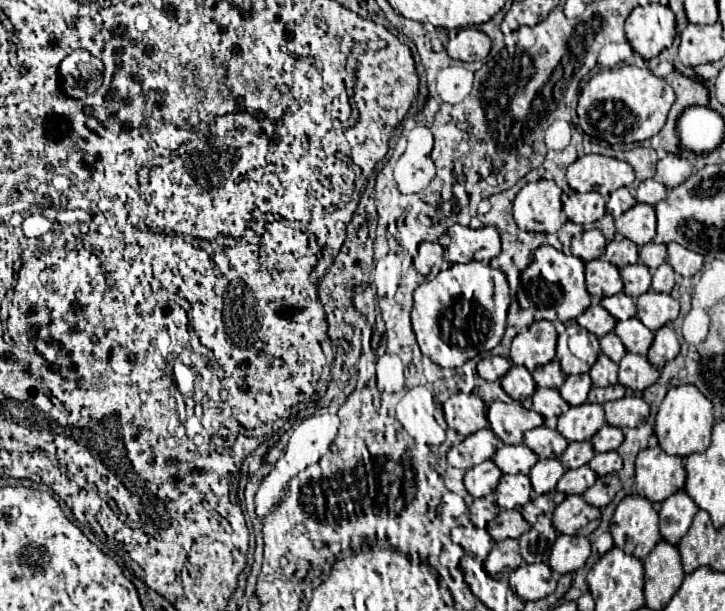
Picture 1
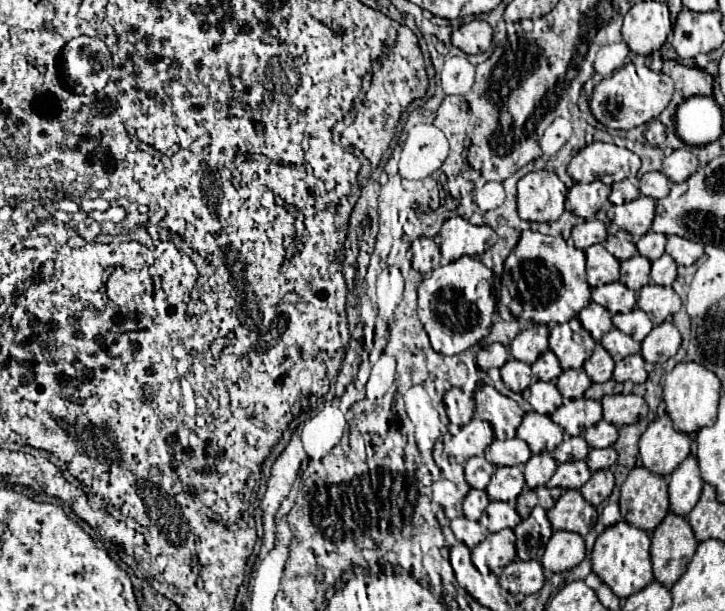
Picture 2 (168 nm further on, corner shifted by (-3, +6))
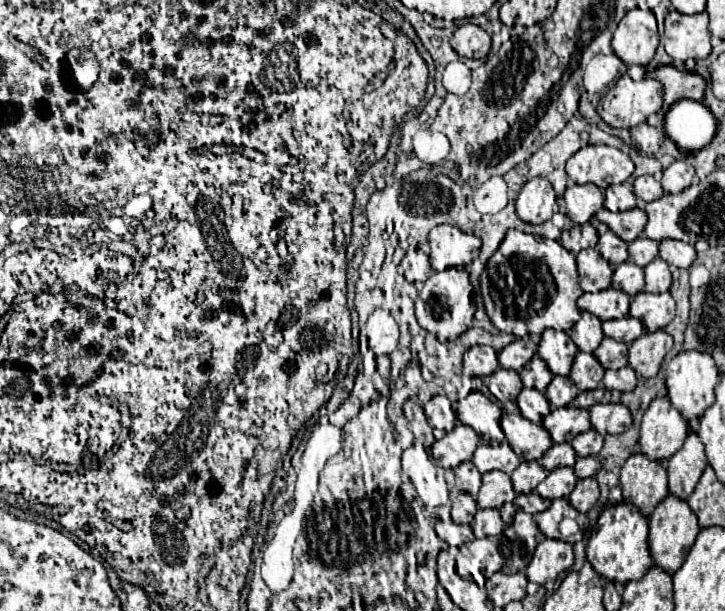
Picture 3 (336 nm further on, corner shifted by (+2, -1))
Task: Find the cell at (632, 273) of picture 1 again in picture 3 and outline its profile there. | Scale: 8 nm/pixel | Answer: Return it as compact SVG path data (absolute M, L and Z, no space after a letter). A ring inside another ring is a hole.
M623 261L621 265L617 265L617 269L613 273L613 289L625 291L631 297L641 293L645 289L643 269L637 267L633 261Z

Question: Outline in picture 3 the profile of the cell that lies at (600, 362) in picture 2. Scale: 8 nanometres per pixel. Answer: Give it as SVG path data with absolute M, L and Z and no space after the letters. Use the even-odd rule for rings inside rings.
M579 351L573 361L569 377L577 385L579 391L591 391L591 389L599 387L603 373L605 373L605 369L601 367L601 363L595 359L593 353Z

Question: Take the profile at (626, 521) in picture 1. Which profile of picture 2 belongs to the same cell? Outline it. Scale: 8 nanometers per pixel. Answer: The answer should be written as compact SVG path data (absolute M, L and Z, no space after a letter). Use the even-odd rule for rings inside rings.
M634 468L622 484L622 520L650 534L664 520L668 510L670 504L666 480L662 476L650 474L646 468Z

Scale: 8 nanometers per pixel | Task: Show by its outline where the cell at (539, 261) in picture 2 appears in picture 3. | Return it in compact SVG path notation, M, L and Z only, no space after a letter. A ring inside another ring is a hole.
M509 229L505 239L501 241L499 249L489 257L485 271L481 275L481 299L485 305L485 311L491 319L491 323L505 333L521 335L523 329L527 333L537 333L541 335L545 329L559 329L559 331L569 331L579 317L579 309L575 301L583 295L579 281L577 281L577 265L575 265L575 255L569 253L563 245L551 239L527 235L523 231Z

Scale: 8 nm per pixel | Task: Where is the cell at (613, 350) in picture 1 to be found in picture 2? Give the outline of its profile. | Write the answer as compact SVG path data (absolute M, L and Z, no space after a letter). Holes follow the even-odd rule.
M612 328L608 334L602 336L600 344L610 352L610 356L620 362L622 358L640 352L640 344L634 342L628 334L622 334L618 328Z

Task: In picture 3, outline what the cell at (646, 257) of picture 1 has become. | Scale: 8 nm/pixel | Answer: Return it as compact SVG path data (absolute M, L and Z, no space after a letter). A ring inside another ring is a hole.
M645 235L629 243L629 257L639 267L645 267L647 263L651 263L657 255L659 255L659 243L653 239L647 239Z

